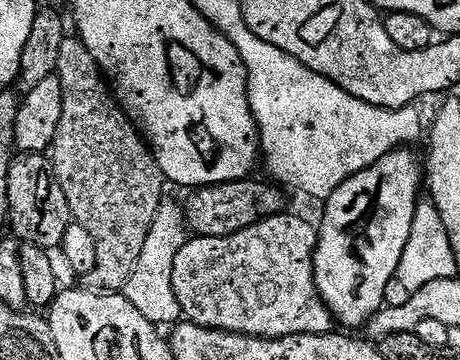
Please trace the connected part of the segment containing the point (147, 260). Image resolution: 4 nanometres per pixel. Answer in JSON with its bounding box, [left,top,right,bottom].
[124,199,188,327]

